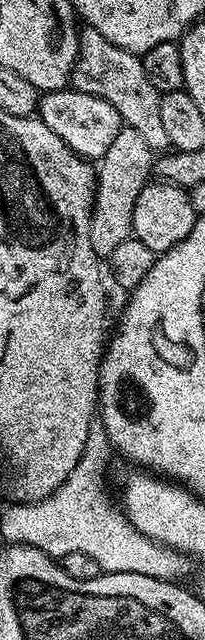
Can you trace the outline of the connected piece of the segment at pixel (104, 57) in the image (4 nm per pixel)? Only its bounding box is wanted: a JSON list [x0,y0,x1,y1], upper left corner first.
[71,27,169,151]

